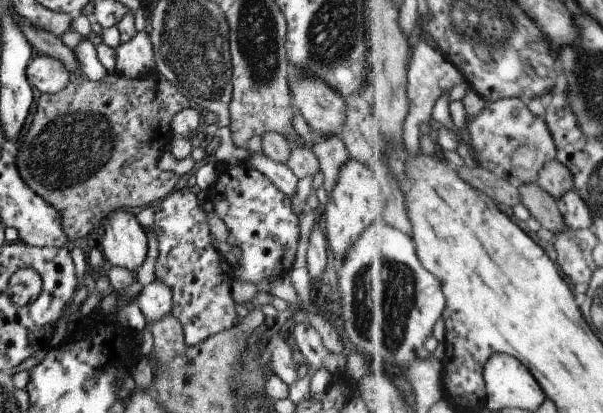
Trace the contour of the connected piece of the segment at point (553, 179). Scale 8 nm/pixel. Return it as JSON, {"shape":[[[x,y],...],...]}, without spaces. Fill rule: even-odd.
{"shape":[[[560,160],[548,162],[541,171],[540,185],[559,201],[571,191],[576,190],[576,178],[573,171]]]}

